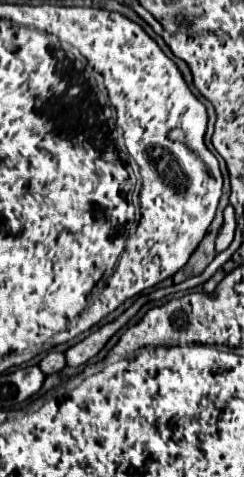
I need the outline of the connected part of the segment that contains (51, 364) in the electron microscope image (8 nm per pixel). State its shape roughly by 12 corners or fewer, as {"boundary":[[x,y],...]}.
{"boundary":[[50,352],[40,360],[44,374],[60,372],[66,362],[64,354]]}

